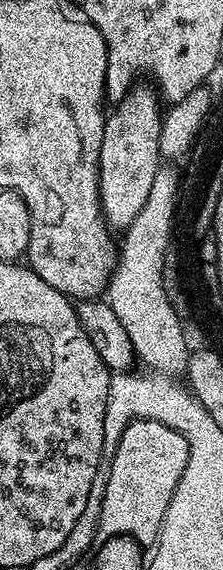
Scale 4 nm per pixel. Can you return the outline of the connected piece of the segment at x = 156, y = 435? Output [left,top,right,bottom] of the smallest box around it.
[97,418,188,548]

